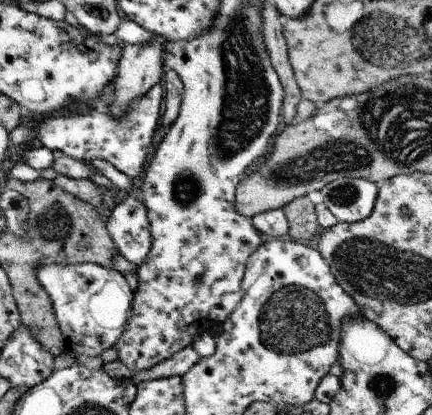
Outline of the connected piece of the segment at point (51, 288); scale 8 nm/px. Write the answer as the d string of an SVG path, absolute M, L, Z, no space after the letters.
M92 262L81 264L50 264L42 263L36 269L36 281L43 295L49 297L56 325L59 327L65 350L73 356L100 355L112 347L122 335L126 320L132 311L133 291L130 289L125 276L111 267L104 267Z

